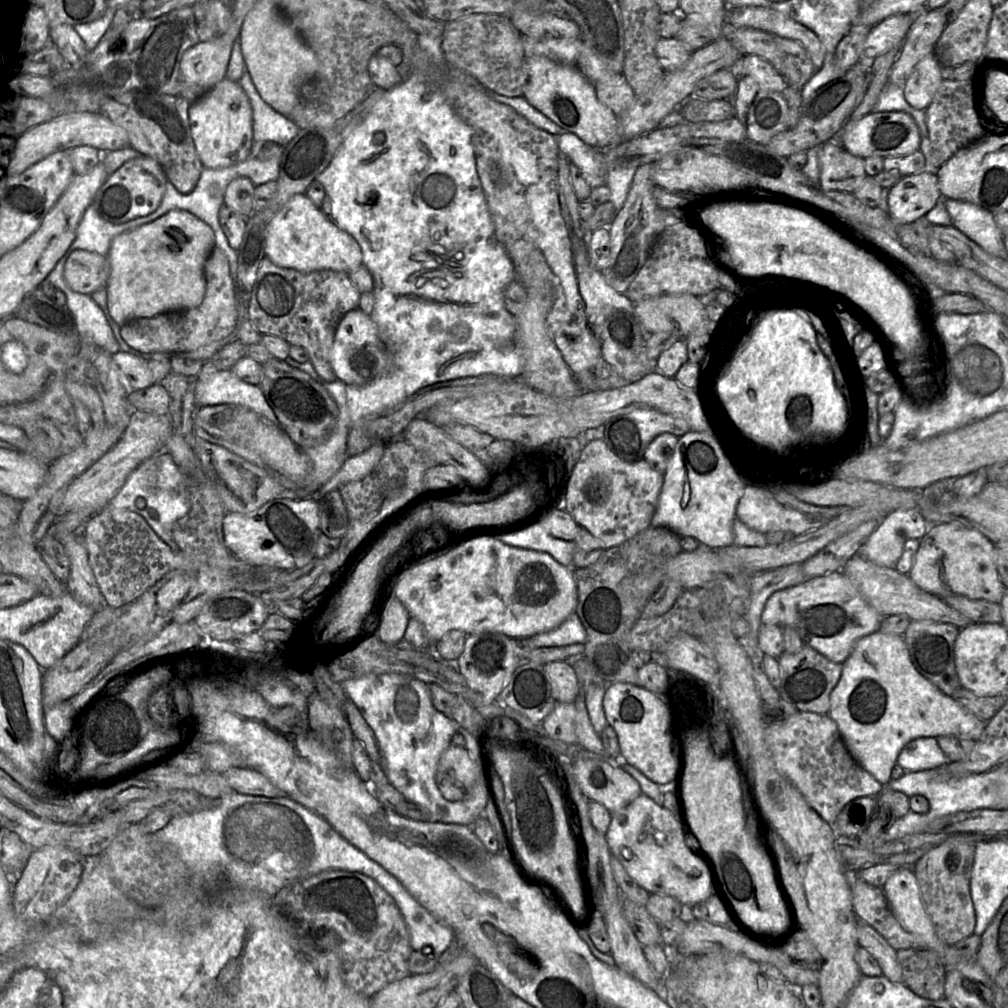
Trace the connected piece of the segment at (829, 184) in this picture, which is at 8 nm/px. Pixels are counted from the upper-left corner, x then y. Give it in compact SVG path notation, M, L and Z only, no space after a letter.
M839 136L819 148L819 186L825 191L854 193L865 181L865 160L847 152Z

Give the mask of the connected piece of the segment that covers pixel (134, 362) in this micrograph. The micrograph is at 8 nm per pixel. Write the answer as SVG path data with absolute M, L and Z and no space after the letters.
M120 351L112 354L112 360L118 368L119 381L126 394L157 383L153 381L147 359Z

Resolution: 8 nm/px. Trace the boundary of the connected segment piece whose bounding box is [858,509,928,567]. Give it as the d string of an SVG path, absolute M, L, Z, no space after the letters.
M918 509L892 511L867 538L858 555L879 566L895 567L907 540L921 540L927 531L927 522Z

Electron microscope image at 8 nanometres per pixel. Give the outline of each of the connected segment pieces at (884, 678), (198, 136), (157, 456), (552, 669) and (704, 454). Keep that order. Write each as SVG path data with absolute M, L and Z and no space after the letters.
M875 631L860 638L842 663L841 677L830 694L829 714L838 726L853 758L883 786L892 780L891 772L899 753L910 741L921 737L954 736L978 741L987 722L922 676L912 663L904 636Z
M226 77L188 110L190 131L198 157L206 168L225 168L246 160L252 147L252 107L239 82Z
M163 447L139 464L127 476L122 487L107 504L141 515L152 530L174 552L178 552L178 548L171 534L171 529L173 524L184 518L189 510L187 491L184 474L174 463L171 454Z
M554 661L544 665L552 696L557 702L574 703L579 696L579 681L572 665Z
M689 431L679 437L665 473L652 527L665 527L680 537L693 537L701 545L720 548L733 545L736 506L746 482L725 456L711 432Z

